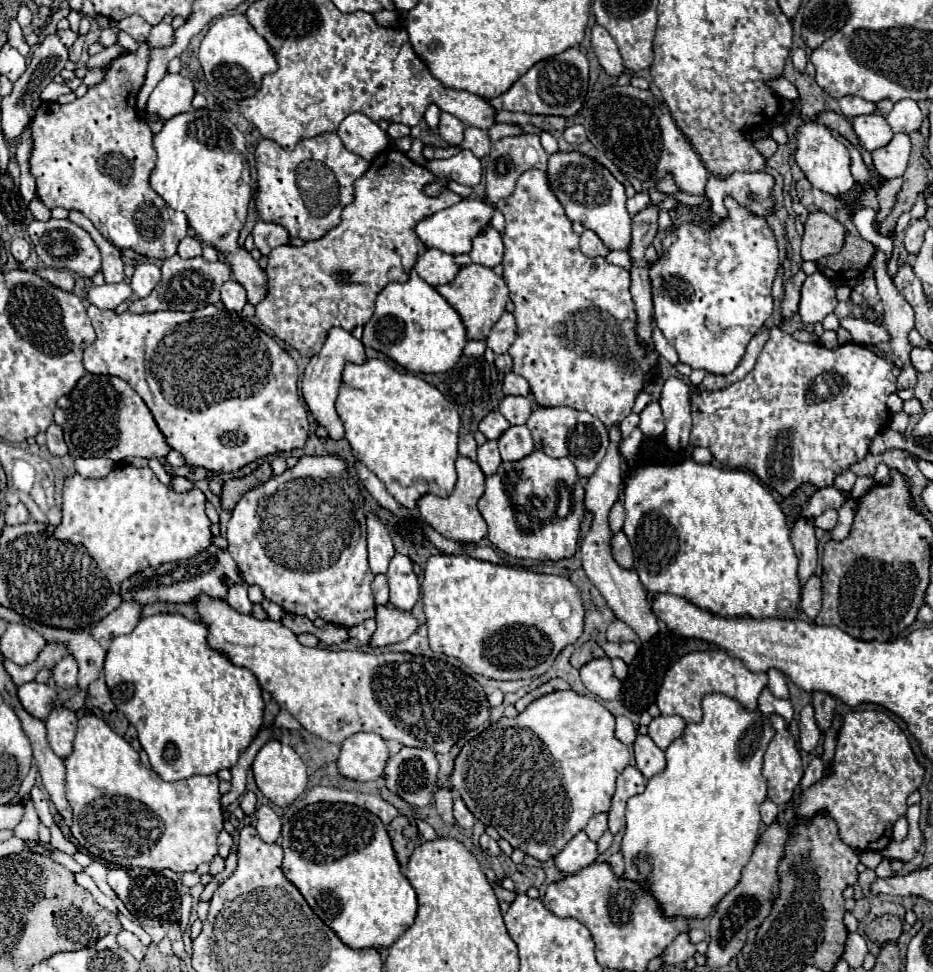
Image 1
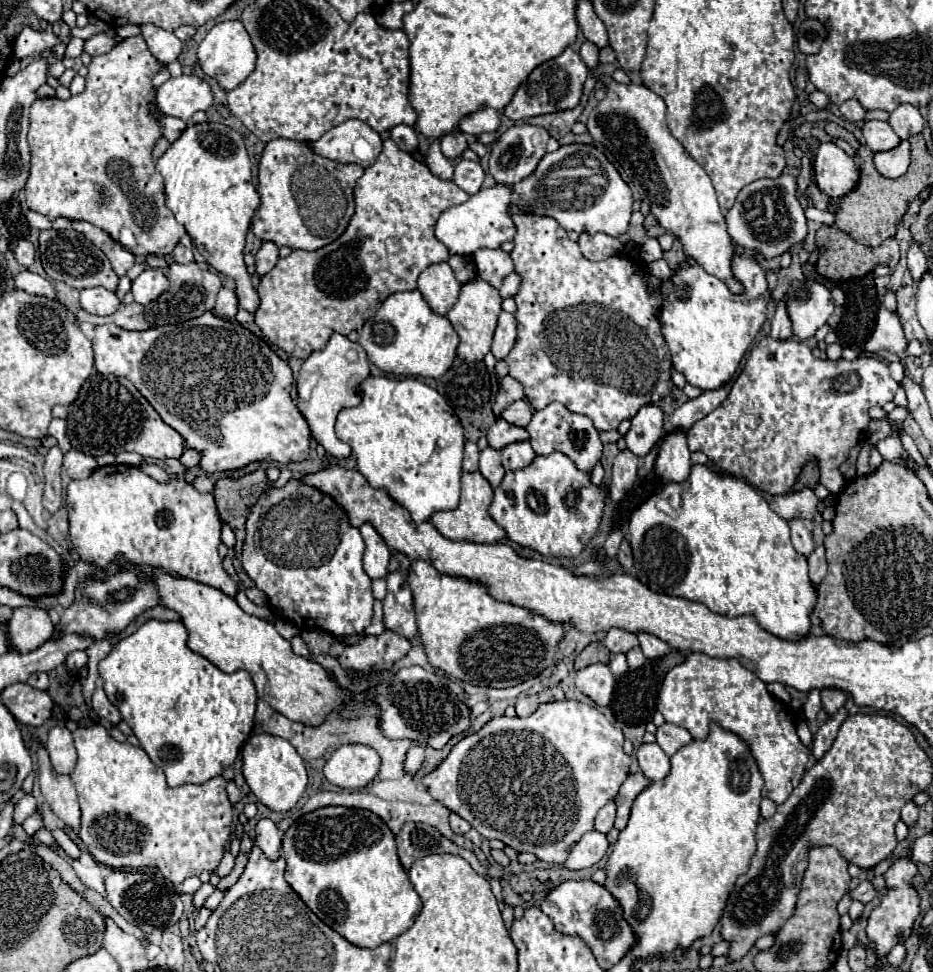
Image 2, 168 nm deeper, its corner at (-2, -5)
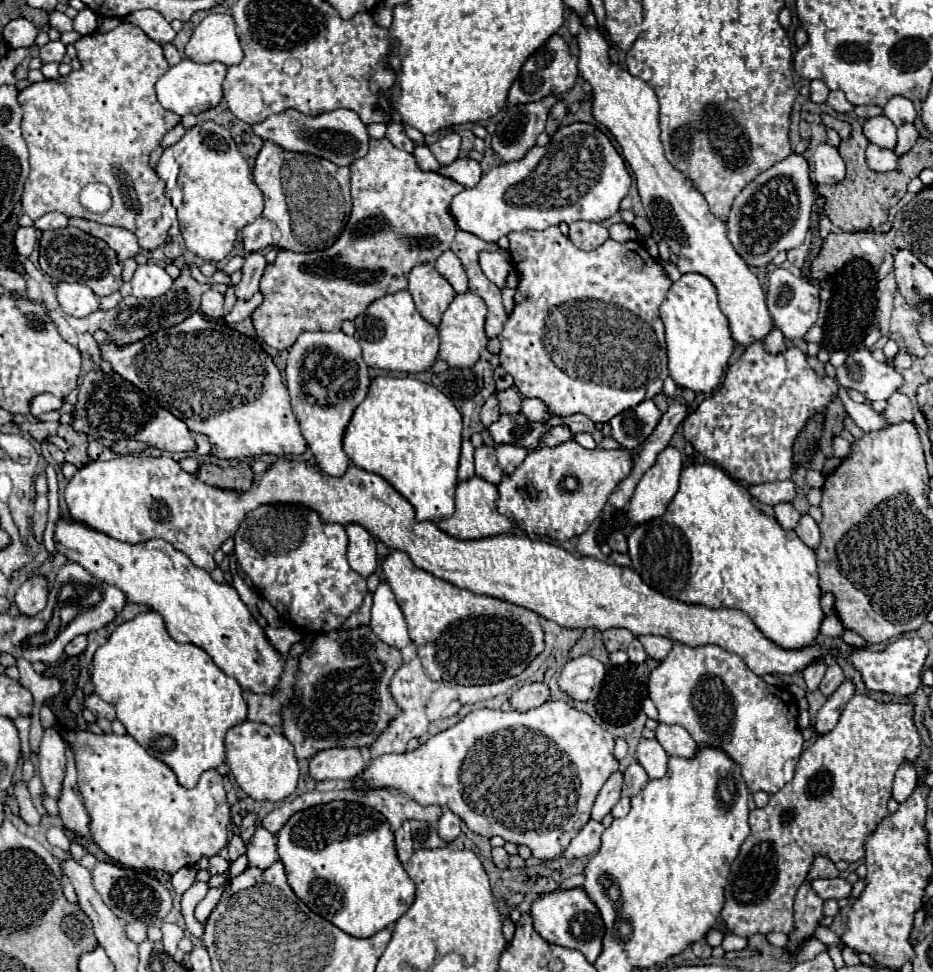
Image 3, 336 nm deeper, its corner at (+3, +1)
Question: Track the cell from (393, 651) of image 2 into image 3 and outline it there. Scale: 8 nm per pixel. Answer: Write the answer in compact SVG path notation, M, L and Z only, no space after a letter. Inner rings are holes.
M360 625L356 629L336 629L318 635L298 657L298 661L300 667L296 671L294 697L280 713L282 733L294 745L296 759L310 759L318 751L332 747L370 747L400 713L400 707L390 695L390 679L396 669L402 667L402 655L398 649L382 643L368 625Z

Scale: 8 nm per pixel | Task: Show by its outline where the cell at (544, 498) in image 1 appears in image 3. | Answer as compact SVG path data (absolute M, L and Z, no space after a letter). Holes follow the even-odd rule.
M574 439L564 441L556 447L540 447L526 455L524 463L514 471L514 475L502 477L502 483L498 485L500 493L498 511L508 519L512 519L528 535L566 541L576 535L582 535L592 525L592 521L604 509L610 493L622 479L628 477L632 467L634 467L632 455L626 449L602 449L602 447L584 449Z

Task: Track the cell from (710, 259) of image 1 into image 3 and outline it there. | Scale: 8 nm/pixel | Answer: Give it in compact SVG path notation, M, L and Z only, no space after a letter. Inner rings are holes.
M698 273L682 275L682 279L670 287L664 303L660 305L660 319L666 327L668 369L674 383L696 393L712 393L722 383L728 359L734 351L728 319L718 307L716 287L712 281Z

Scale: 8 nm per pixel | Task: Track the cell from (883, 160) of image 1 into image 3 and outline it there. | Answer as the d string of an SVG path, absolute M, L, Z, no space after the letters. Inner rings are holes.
M868 145L866 149L866 163L872 171L878 171L878 173L884 173L884 171L892 171L896 169L896 163L898 163L898 157L894 155L894 151L890 149L882 149L878 145Z

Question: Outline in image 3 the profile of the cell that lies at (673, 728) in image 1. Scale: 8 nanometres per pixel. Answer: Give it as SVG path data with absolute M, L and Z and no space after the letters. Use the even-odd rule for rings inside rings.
M660 723L658 729L656 729L656 739L670 757L692 759L696 755L696 751L698 751L696 741L680 725L664 725L664 723Z

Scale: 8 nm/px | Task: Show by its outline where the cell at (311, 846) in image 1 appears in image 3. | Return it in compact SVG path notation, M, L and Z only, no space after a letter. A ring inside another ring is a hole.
M348 801L318 805L294 813L276 837L296 897L352 937L372 937L386 929L414 901L414 881L396 857L390 823L372 807Z

